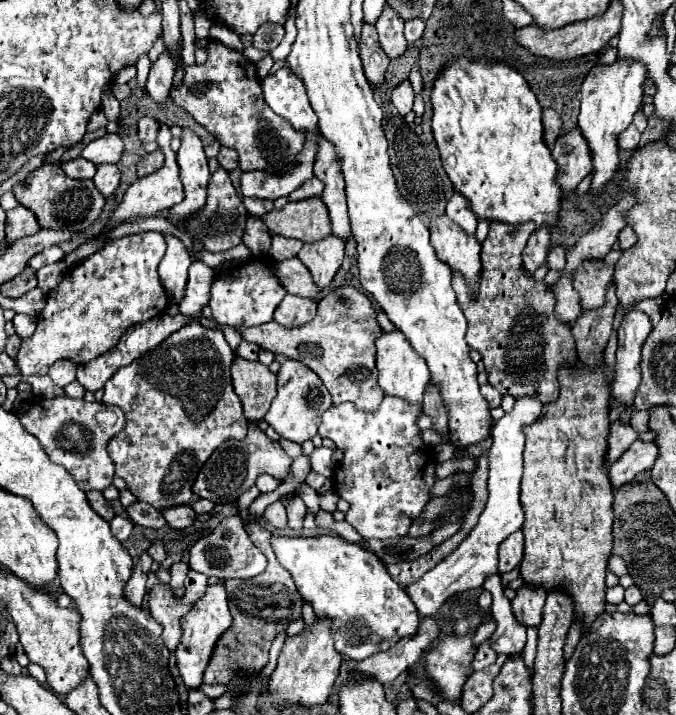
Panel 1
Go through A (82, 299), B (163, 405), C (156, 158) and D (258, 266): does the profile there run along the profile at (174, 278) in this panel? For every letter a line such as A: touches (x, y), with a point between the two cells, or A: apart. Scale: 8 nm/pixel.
A: touches (158, 267)
B: touches (186, 282)
C: apart
D: apart

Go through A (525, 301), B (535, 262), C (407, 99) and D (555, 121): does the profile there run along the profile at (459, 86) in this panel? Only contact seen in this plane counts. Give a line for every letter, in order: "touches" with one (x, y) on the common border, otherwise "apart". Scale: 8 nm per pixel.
A: touches (513, 229)
B: touches (543, 226)
C: apart
D: touches (543, 130)

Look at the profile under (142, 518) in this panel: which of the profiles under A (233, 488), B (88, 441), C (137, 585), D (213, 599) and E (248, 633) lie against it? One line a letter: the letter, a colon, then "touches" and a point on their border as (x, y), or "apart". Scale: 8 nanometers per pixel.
A: apart
B: apart
C: apart
D: apart
E: apart

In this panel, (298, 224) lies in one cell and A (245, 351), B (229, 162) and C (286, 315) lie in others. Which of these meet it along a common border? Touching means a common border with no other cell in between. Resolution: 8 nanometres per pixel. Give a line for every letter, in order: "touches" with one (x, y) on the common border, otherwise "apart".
A: apart
B: apart
C: apart

